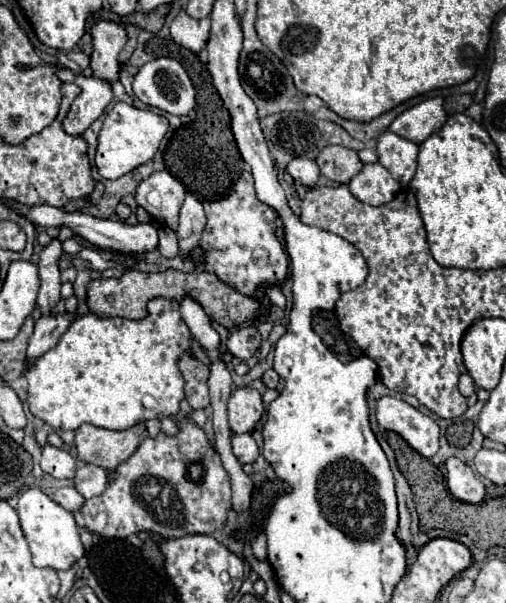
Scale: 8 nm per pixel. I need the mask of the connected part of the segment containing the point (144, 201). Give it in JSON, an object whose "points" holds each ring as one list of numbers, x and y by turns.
{"points":[[156,171,148,179,140,181,134,199,154,219,164,221,172,231,178,229,178,211,184,201,186,189,168,171]]}

